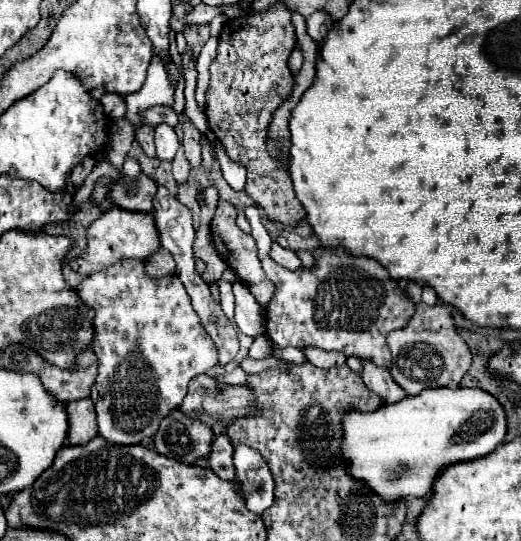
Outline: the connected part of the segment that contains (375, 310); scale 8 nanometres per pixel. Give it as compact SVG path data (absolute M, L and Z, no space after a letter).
M254 205L245 209L263 270L275 284L275 296L267 306L267 336L273 344L279 348L293 346L303 350L313 346L337 350L345 356L357 356L375 366L389 368L391 354L385 338L391 330L405 328L415 312L415 306L405 296L399 282L391 280L375 260L353 258L343 250L325 248L315 252L317 264L313 268L291 272L269 258L273 240L261 222L260 214L260 209Z

